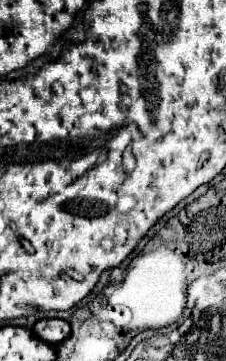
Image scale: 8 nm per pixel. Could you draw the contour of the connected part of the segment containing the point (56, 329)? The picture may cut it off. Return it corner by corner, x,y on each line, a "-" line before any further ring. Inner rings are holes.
40,320
34,326
34,334
50,344
60,344
70,336
70,324
66,320

